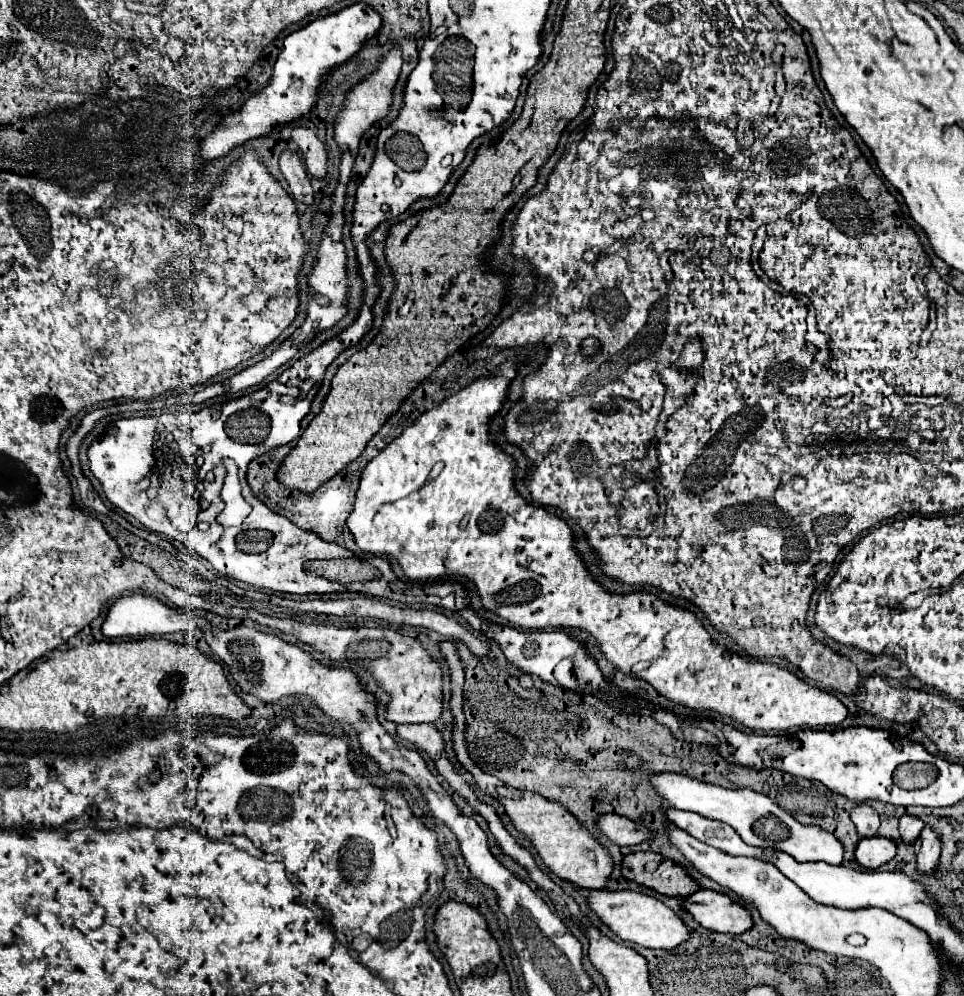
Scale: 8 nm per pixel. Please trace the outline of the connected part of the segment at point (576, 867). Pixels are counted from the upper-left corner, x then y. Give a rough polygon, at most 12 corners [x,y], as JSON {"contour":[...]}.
{"contour":[[464,745],[460,765],[504,805],[516,831],[532,841],[560,879],[604,889],[612,857],[574,815],[538,793],[514,789],[480,771]]}

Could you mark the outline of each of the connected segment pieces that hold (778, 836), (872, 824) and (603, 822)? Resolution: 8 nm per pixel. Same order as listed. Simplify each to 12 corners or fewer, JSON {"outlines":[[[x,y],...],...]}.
{"outlines":[[[654,773],[674,809],[730,825],[744,843],[842,863],[840,841],[770,797]],[[868,805],[852,809],[850,817],[860,837],[874,837],[880,819]],[[600,815],[596,829],[620,847],[650,837],[642,823]]]}

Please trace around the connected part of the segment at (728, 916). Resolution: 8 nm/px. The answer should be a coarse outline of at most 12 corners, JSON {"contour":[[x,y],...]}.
{"contour":[[698,889],[682,899],[704,929],[744,933],[750,913],[728,895]]}

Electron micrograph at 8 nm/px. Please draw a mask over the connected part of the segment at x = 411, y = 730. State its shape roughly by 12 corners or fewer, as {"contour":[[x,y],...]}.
{"contour":[[430,723],[398,725],[398,737],[436,759],[444,740]]}

